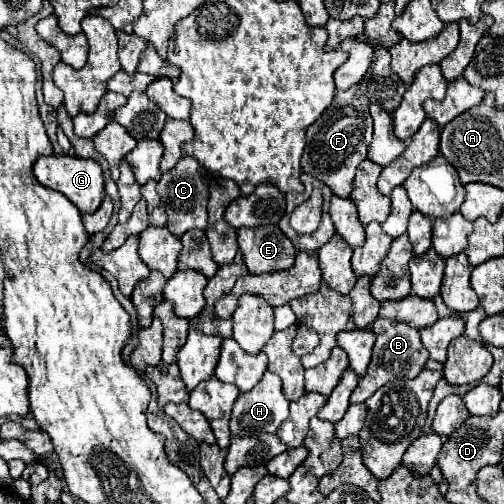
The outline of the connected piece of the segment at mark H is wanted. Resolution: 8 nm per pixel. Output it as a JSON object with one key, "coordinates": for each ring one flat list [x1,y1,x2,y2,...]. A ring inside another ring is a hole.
{"coordinates":[[266,371,260,383,248,393,242,393,232,409,232,435,276,433,288,419,288,399,282,393,282,381,276,373]]}

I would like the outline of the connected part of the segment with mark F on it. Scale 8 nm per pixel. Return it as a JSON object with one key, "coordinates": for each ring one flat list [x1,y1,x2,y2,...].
{"coordinates":[[358,85,348,91,338,91,332,105,306,131,302,169,326,183,334,195,344,199,350,197,356,167,366,159,366,151,372,141,372,117,368,113,368,105,370,101]]}

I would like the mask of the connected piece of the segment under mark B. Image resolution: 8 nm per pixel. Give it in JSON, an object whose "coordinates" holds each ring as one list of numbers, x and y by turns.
{"coordinates":[[378,317,374,323,372,323,372,331,376,333,376,345,374,345,374,353,372,353,372,361,368,365,368,371,364,377,360,377,358,381,358,387,352,391,352,397,350,397,350,403,364,403,368,397,374,395,374,391,378,387,382,387,384,383,388,381,398,381,398,379,414,379,422,369,426,359,428,359,428,351,422,347,422,341,420,341,420,335,418,335,418,329,410,327,410,325,404,325,404,323,398,323,394,319,384,319,384,317]]}

